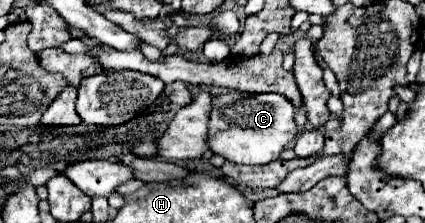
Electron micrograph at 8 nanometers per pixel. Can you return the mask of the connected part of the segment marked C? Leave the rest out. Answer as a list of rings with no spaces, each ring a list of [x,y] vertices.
[[[224,91],[214,97],[208,123],[208,145],[214,153],[242,165],[266,165],[276,161],[286,145],[298,135],[294,105],[278,93]]]

